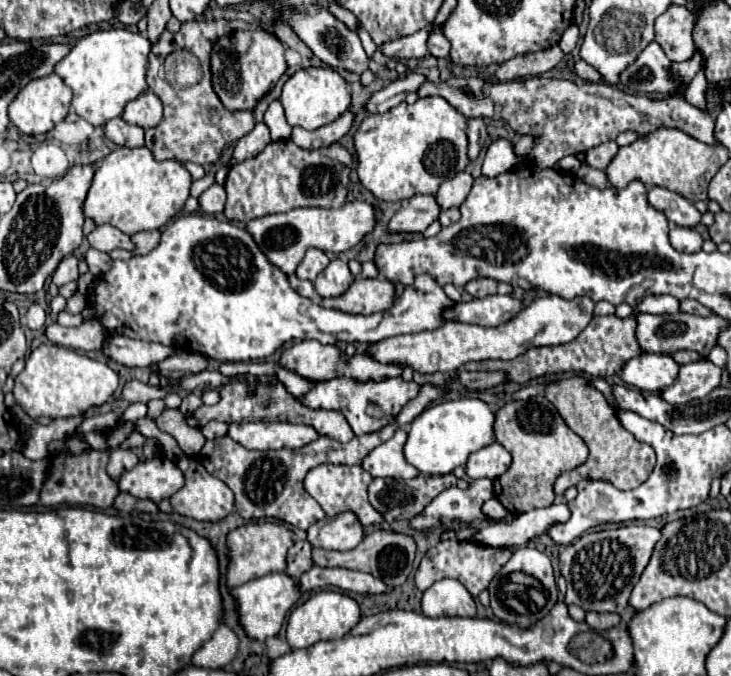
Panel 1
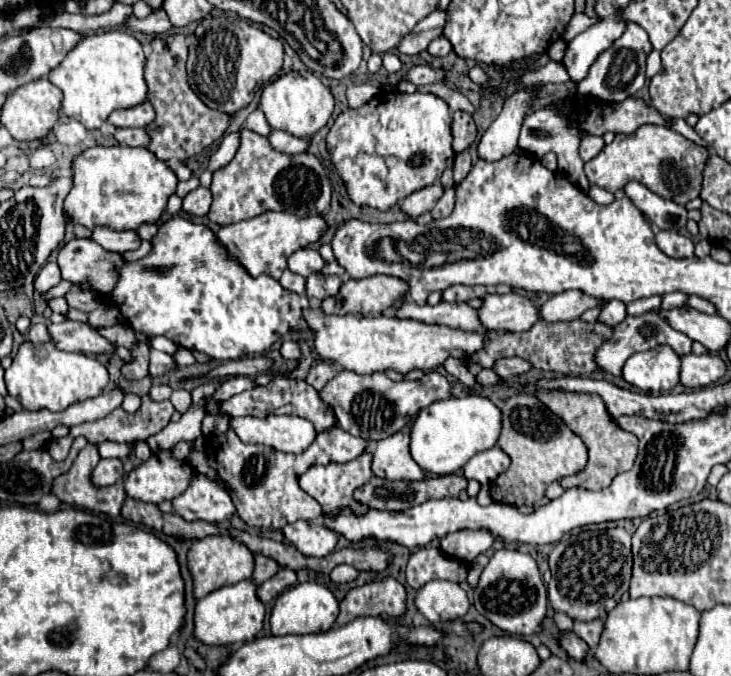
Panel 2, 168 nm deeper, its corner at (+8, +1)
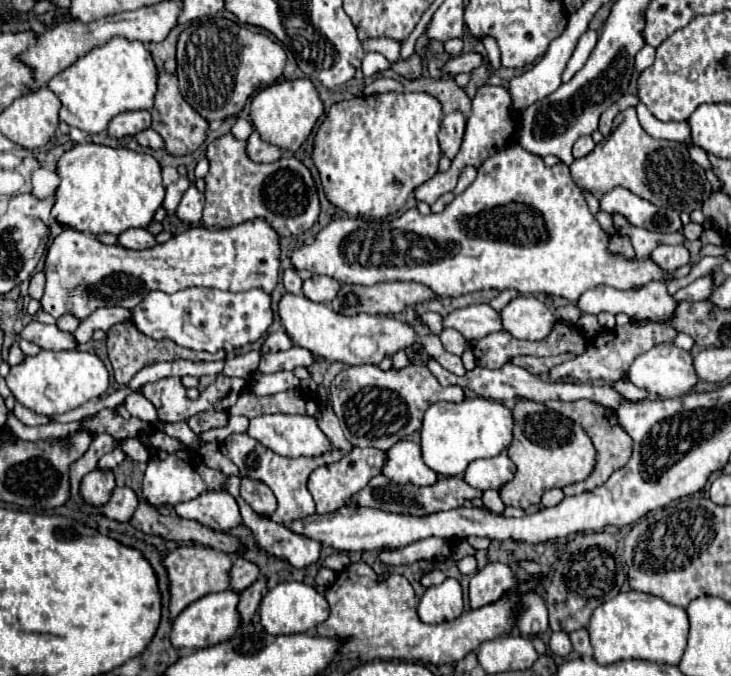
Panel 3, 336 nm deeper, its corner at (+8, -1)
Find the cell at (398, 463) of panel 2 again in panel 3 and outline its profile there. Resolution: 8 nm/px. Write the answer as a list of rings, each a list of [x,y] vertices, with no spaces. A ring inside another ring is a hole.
[[[400,440],[398,444],[394,444],[388,452],[386,464],[382,474],[396,482],[396,484],[416,484],[416,486],[430,486],[436,482],[436,472],[430,470],[424,462],[422,462],[422,454],[420,454],[420,446],[410,442],[410,440]]]

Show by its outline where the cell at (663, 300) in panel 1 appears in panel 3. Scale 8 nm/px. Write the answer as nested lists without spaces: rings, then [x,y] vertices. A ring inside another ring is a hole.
[[[702,276],[698,280],[694,280],[692,284],[680,288],[676,294],[674,294],[674,300],[676,302],[684,302],[684,300],[690,300],[690,302],[696,302],[696,300],[706,300],[710,296],[710,292],[714,290],[714,280],[708,278],[708,276]]]

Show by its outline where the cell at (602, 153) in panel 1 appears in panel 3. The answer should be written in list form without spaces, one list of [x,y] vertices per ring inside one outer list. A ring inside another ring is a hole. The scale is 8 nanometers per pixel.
[[[582,136],[582,138],[578,138],[576,144],[574,144],[574,158],[584,158],[584,156],[588,156],[588,154],[594,150],[594,146],[596,146],[596,142],[592,140],[592,136]]]

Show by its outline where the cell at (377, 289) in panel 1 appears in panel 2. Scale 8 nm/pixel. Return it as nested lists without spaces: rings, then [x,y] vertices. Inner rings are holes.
[[[376,274],[364,280],[346,280],[336,296],[322,302],[326,314],[380,314],[394,306],[394,302],[406,296],[410,286],[394,276]]]

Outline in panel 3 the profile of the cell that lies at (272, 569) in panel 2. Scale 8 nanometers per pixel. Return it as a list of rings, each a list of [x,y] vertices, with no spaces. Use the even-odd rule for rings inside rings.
[[[238,558],[232,566],[232,582],[230,582],[230,588],[236,590],[236,592],[244,592],[252,582],[256,582],[256,578],[260,576],[260,568],[250,562],[250,560],[244,560],[244,558]]]

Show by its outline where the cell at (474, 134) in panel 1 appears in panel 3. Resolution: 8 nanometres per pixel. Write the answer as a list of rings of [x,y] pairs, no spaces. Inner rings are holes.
[[[450,112],[442,120],[442,126],[440,126],[440,148],[444,150],[444,154],[450,160],[458,154],[458,150],[462,146],[464,126],[466,126],[466,118],[462,116],[462,112]]]

